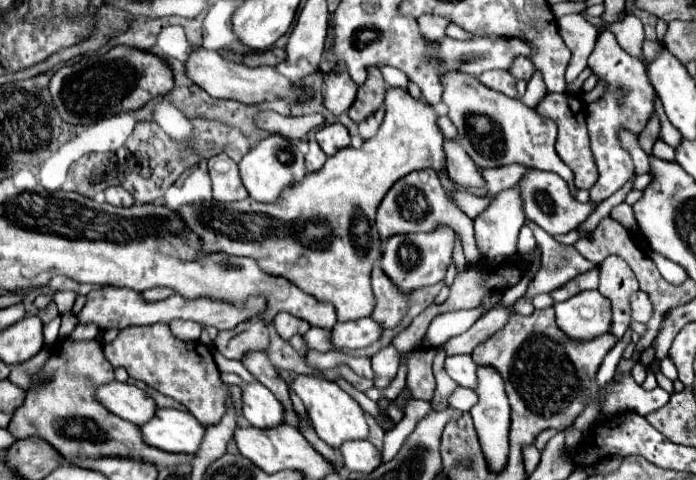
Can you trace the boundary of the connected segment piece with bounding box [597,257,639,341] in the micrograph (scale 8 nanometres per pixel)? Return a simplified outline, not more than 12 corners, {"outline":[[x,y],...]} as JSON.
{"outline":[[619,257],[601,263],[599,287],[613,309],[609,333],[625,335],[637,279]]}

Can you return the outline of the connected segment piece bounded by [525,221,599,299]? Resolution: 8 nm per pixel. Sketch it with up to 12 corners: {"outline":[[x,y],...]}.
{"outline":[[531,221],[541,269],[525,293],[551,293],[599,269],[575,247],[557,243]]}

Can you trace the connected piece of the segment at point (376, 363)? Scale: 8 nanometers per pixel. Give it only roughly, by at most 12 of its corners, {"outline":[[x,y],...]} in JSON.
{"outline":[[393,345],[371,357],[375,387],[385,389],[399,369],[401,353]]}

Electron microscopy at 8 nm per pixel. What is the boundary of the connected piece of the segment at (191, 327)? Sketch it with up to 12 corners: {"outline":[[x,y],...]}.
{"outline":[[171,321],[169,329],[181,341],[199,341],[201,325]]}

